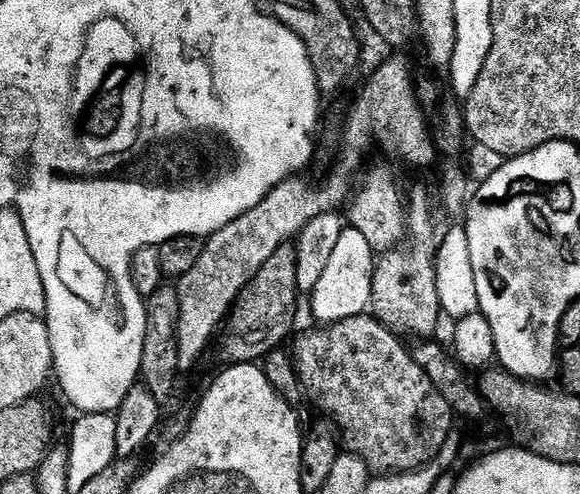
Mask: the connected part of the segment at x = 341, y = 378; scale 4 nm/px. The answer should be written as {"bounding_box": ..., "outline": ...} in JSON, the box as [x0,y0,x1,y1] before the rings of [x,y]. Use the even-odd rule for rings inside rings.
{"bounding_box":[294,316,454,476],"outline":[[[371,316],[347,318],[316,329],[320,330],[312,330],[296,342],[294,361],[300,385],[307,397],[312,397],[329,414],[327,417],[338,430],[340,425],[339,433],[342,438],[344,433],[343,441],[352,445],[349,446],[351,453],[363,458],[369,471],[380,476],[405,474],[433,462],[454,428],[454,412],[446,400],[442,400],[430,376],[426,376],[426,372],[413,360],[412,350],[404,347],[397,335]]]}

